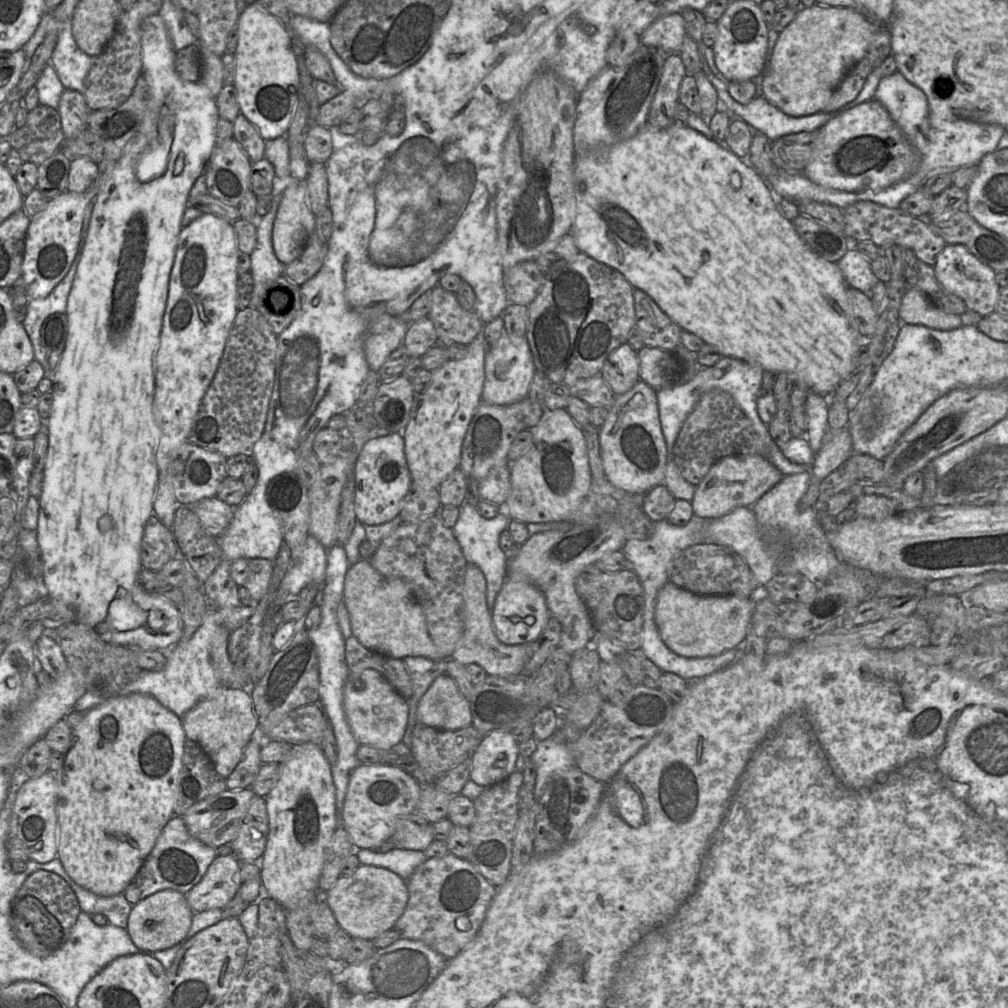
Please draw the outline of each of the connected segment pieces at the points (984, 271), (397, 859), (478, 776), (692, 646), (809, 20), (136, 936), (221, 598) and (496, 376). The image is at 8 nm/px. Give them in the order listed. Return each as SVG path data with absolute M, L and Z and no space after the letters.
M963 244L946 245L933 266L935 276L942 287L961 298L968 310L982 317L995 312L1001 287L996 272L977 259Z
M360 849L356 855L362 865L388 869L403 880L408 880L414 870L427 859L422 851L409 849L393 849L385 853Z
M493 730L482 736L471 755L470 779L484 788L502 782L515 771L518 747L508 731Z
M668 581L658 592L655 623L666 646L688 658L715 656L738 647L746 638L757 597L697 595Z
M817 3L811 7L798 9L794 20L779 34L770 67L762 82L763 97L792 117L810 116L823 112L843 79L865 56L872 34L873 26L861 11L822 6Z
M171 889L161 890L132 906L126 930L139 950L153 953L182 941L190 930L193 914L185 894Z
M223 558L215 571L203 584L204 593L212 608L230 608L242 605L238 597L238 585L230 574L230 560Z
M503 332L501 337L486 351L482 402L503 406L523 400L527 397L535 371L533 356L526 336L508 336Z

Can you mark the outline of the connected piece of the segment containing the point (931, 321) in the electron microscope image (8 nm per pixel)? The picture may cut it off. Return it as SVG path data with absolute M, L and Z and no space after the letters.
M909 287L902 298L899 317L900 322L941 331L954 330L963 325L961 316L945 313L923 292Z

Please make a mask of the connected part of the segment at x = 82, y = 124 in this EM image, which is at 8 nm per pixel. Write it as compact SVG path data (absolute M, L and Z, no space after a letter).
M72 89L63 91L57 110L65 138L73 138L89 129L88 118L91 111L95 111L88 107L83 93Z

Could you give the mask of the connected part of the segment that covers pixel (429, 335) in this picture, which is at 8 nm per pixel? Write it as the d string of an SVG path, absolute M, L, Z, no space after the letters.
M427 316L409 324L402 346L409 357L421 357L437 343L435 326Z

